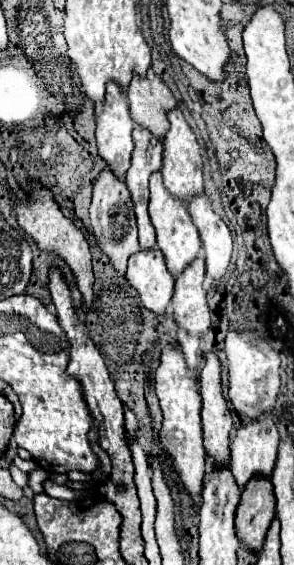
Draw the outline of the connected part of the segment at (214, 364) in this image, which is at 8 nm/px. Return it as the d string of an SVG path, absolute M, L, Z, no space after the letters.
M207 354L207 364L201 370L201 398L203 398L203 434L207 456L217 466L229 466L229 442L233 430L233 418L223 398L221 388L221 360L215 354Z

